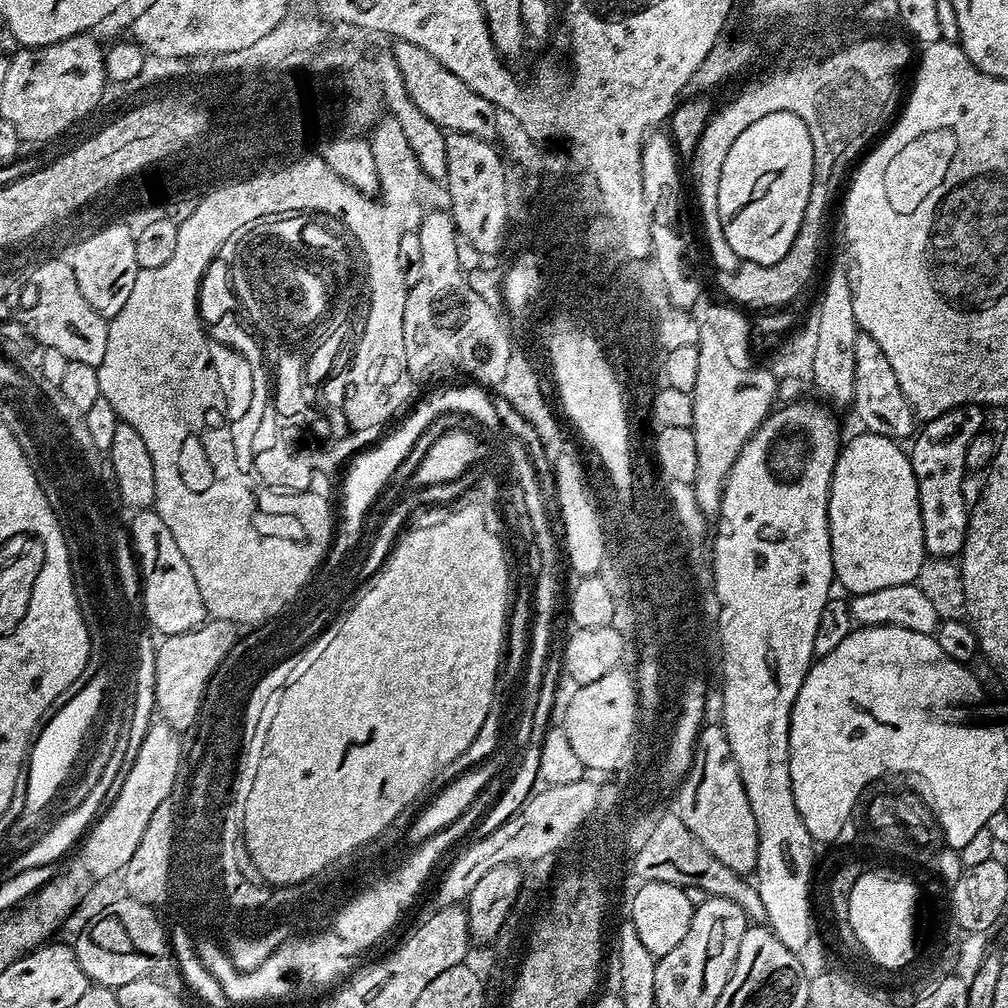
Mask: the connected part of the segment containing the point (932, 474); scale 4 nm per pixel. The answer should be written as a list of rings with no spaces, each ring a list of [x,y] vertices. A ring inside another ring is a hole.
[[[964,404],[962,407],[956,407],[954,410],[947,411],[946,414],[939,415],[938,418],[925,421],[921,427],[923,429],[921,431],[919,429],[911,441],[913,444],[912,448],[909,447],[908,453],[915,481],[918,482],[924,549],[931,557],[953,557],[959,553],[964,544],[969,513],[961,490],[962,480],[967,471],[965,466],[966,447],[970,446],[974,437],[983,431],[984,412],[985,409],[977,404]]]

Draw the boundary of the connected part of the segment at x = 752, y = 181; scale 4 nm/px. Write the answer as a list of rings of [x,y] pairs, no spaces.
[[[793,112],[766,114],[766,118],[758,118],[758,122],[746,126],[746,130],[742,130],[742,135],[739,138],[734,138],[734,146],[730,146],[730,154],[726,154],[726,163],[722,165],[722,178],[718,182],[718,214],[722,222],[722,230],[724,231],[726,242],[730,242],[730,250],[734,250],[737,258],[741,261],[758,262],[762,266],[770,266],[774,262],[782,262],[782,258],[786,258],[786,254],[802,226],[802,218],[806,214],[806,202],[812,193],[813,174],[814,146],[810,138],[810,130],[806,126],[806,122],[802,122],[802,118],[798,118],[798,114]]]

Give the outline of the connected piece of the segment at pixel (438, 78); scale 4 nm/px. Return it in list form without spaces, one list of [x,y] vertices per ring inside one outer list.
[[[396,40],[390,51],[396,59],[398,70],[414,105],[418,106],[426,118],[436,123],[443,130],[465,132],[487,141],[495,141],[498,136],[498,109],[482,94],[470,90],[462,78],[450,74],[438,58],[434,58],[422,46],[414,46],[405,40]]]

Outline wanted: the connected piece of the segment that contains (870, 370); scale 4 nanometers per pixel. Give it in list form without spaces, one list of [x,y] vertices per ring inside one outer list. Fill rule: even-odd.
[[[865,332],[858,334],[858,342],[854,345],[854,394],[850,408],[856,411],[861,424],[859,427],[865,432],[873,432],[897,442],[907,441],[913,435],[912,407],[898,386],[894,370],[890,370],[886,354],[879,348],[878,342],[874,342],[874,338]]]

